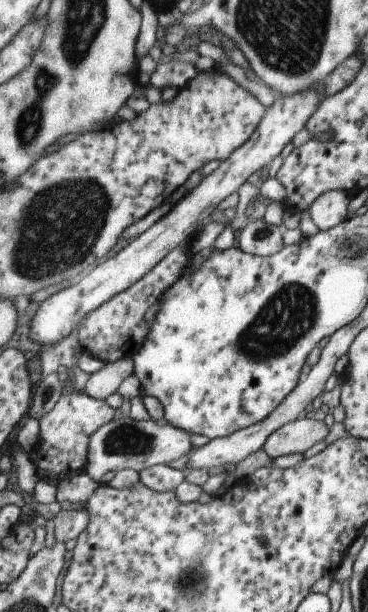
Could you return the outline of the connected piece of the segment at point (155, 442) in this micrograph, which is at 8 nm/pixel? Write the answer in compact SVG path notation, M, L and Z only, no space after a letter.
M117 414L112 422L101 426L93 434L88 447L86 466L83 472L94 482L102 483L103 475L111 471L132 469L137 472L156 465L168 465L169 462L185 456L193 450L192 434L165 421L135 421L130 416Z

